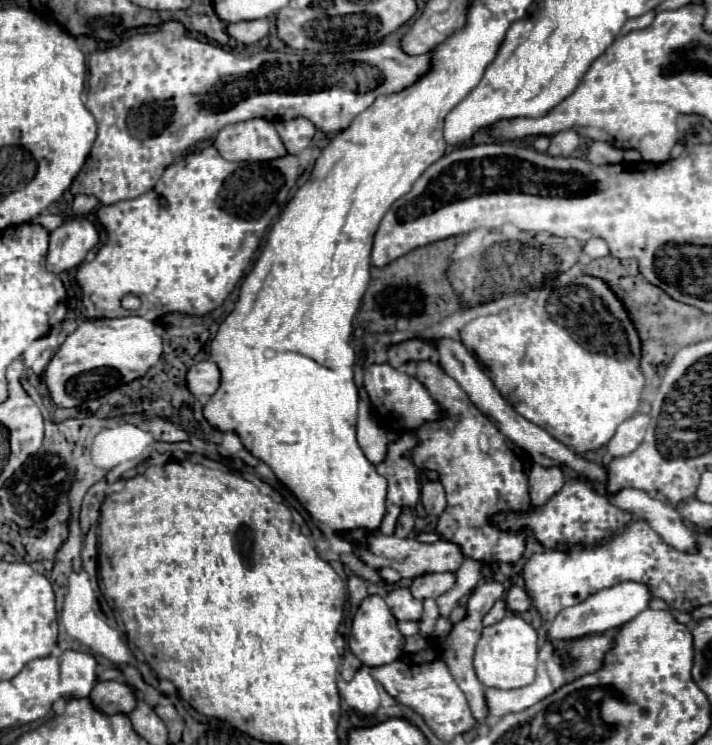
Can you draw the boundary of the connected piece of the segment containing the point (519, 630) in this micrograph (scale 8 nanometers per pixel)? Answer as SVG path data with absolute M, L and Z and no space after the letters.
M507 616L499 624L483 630L475 650L475 674L485 688L523 688L535 680L537 670L537 632L519 616Z

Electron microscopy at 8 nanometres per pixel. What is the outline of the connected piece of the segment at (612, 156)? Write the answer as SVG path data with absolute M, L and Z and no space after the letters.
M593 142L589 148L589 154L587 154L587 160L591 164L603 166L603 164L619 164L619 162L623 162L623 156L625 156L625 152L611 146L611 144Z

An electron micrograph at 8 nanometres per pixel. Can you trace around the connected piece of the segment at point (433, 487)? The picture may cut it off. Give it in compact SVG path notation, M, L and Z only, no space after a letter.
M427 482L421 490L421 502L429 514L439 516L447 506L445 490L443 490L441 482Z

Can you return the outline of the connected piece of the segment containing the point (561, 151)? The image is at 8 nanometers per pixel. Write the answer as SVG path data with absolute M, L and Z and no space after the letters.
M565 130L559 132L555 136L551 136L551 150L549 154L553 156L571 156L579 146L579 136L573 130Z

